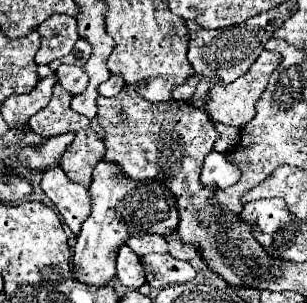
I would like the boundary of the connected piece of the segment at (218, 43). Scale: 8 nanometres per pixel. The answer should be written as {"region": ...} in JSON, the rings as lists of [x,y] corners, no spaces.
{"region":[[[237,23],[227,29],[195,29],[187,31],[189,35],[189,53],[187,59],[193,65],[193,69],[201,75],[201,81],[197,85],[195,95],[191,97],[191,103],[197,107],[203,107],[203,99],[209,91],[211,81],[221,81],[221,83],[231,83],[239,75],[243,75],[253,61],[257,59],[259,51],[245,51],[245,23]]]}

